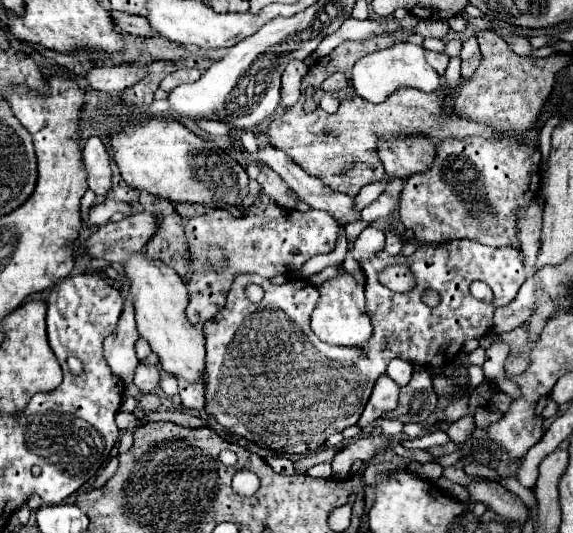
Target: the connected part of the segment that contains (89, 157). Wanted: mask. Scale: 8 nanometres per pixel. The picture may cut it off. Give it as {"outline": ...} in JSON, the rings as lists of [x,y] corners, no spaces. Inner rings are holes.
{"outline":[[[89,137],[83,147],[83,161],[87,167],[87,181],[89,189],[97,195],[107,195],[111,191],[111,175],[109,169],[111,157],[107,155],[107,149],[99,137]]]}

